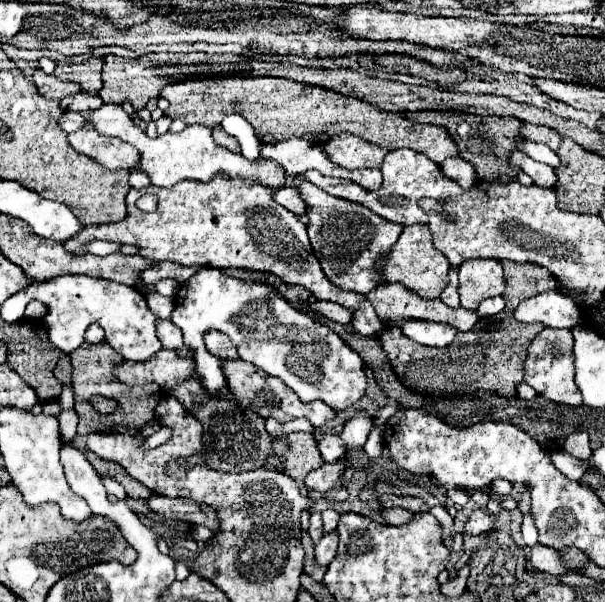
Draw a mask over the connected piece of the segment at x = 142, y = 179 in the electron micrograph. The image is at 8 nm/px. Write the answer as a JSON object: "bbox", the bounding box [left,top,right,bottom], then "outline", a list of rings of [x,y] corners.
{"bbox":[129,171,151,189],"outline":[[[133,171],[129,176],[129,185],[136,189],[142,189],[151,185],[147,174],[140,171]]]}

